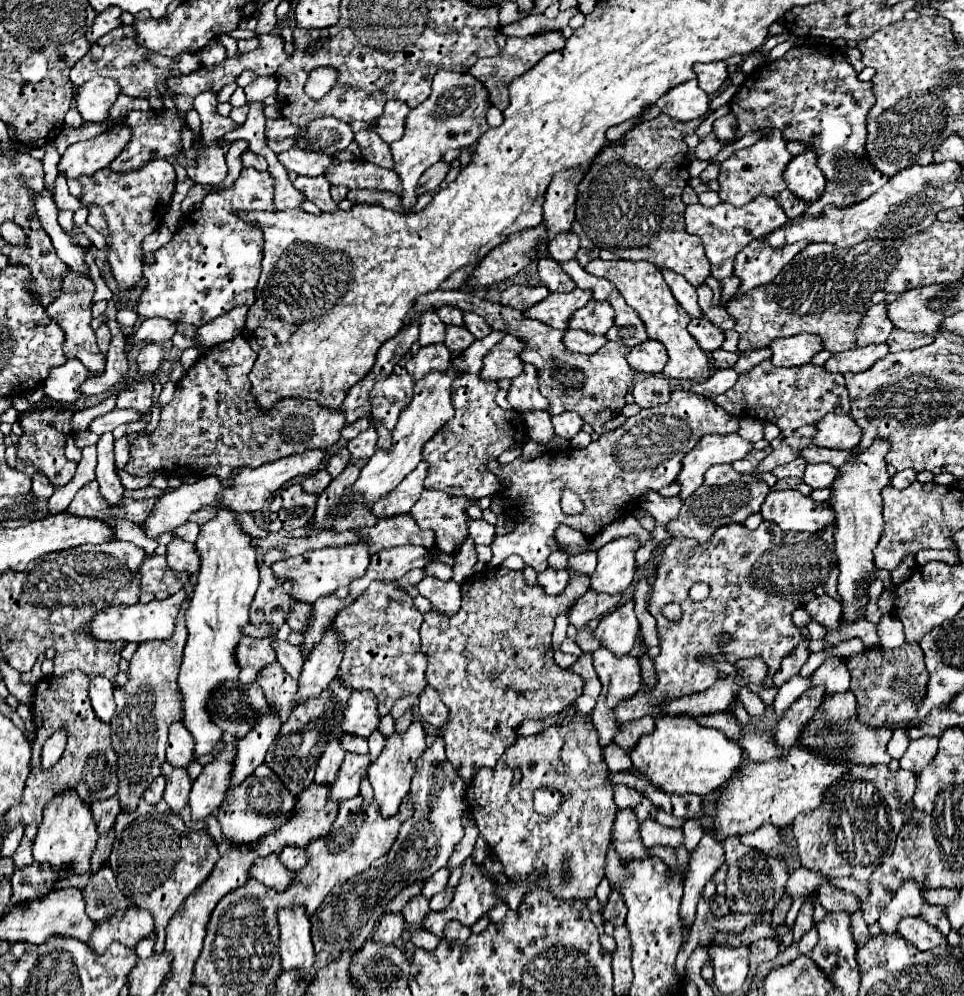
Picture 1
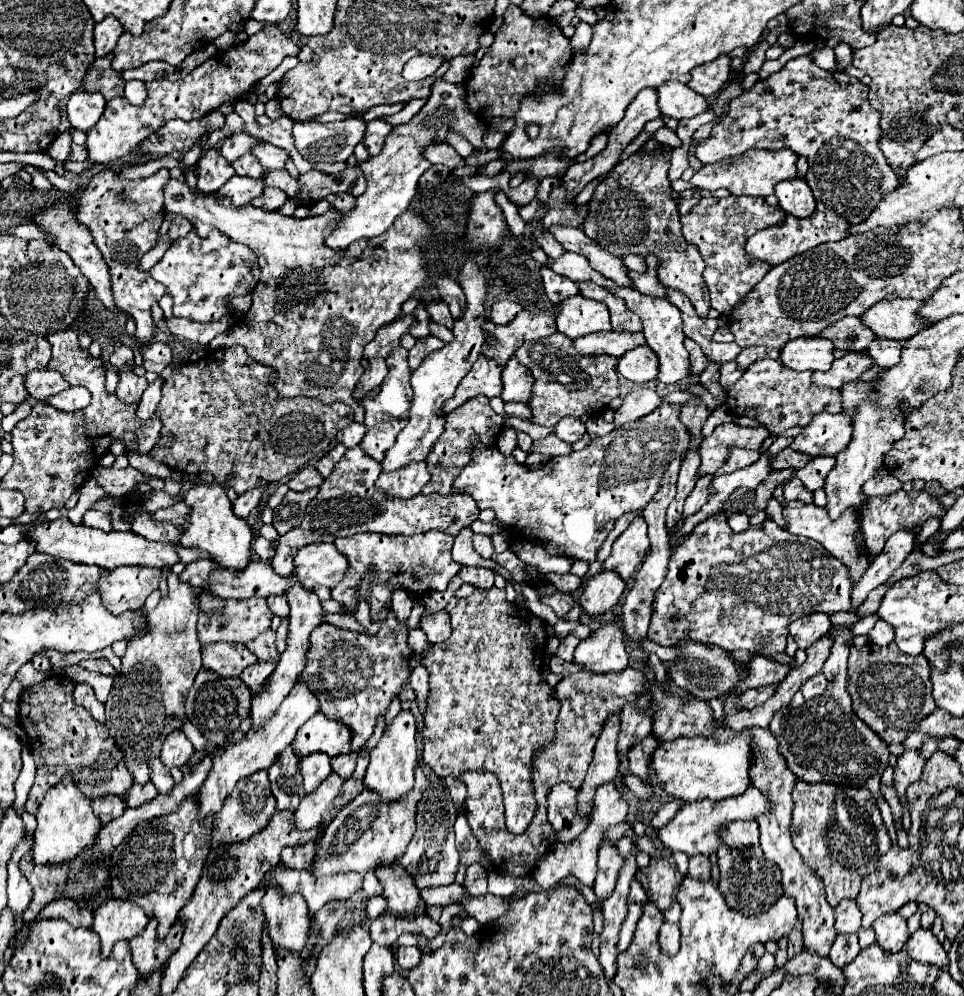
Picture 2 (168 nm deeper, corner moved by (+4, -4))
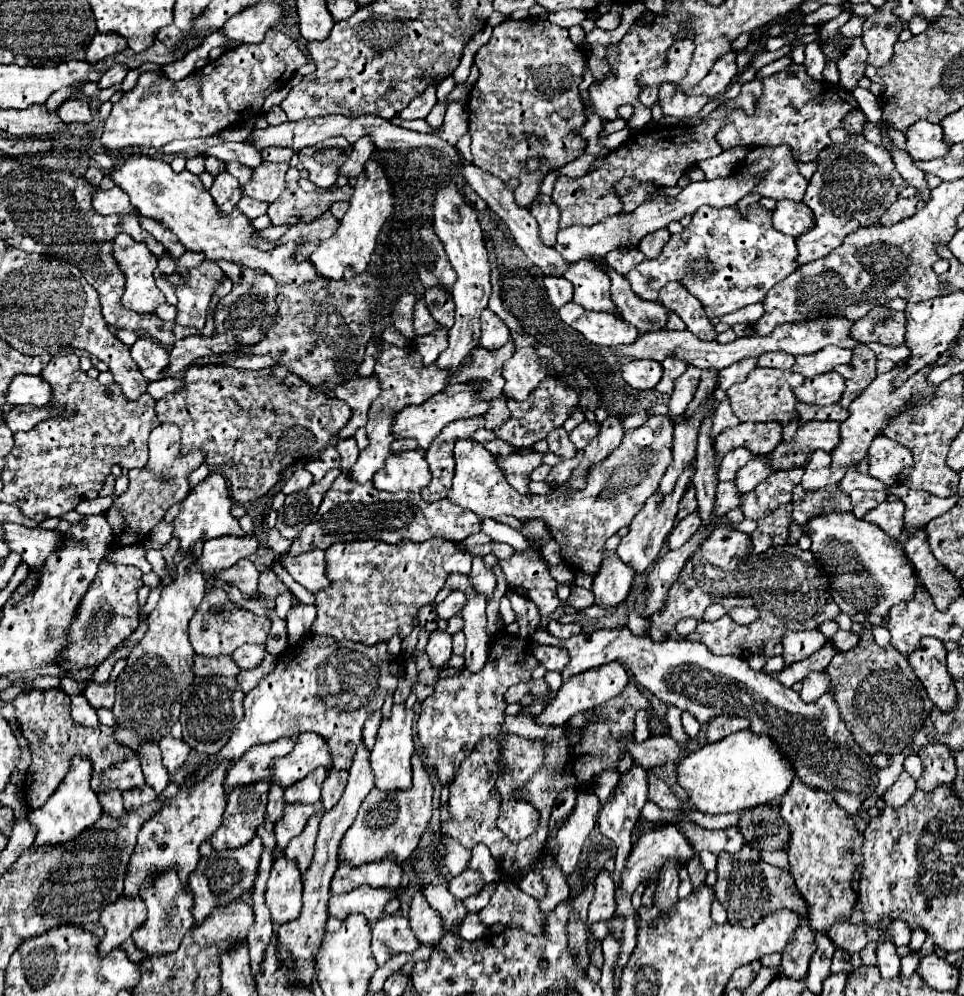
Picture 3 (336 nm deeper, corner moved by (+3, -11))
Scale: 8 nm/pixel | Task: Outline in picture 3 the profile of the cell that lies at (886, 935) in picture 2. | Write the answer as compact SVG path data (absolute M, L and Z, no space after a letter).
M881 941L877 945L877 967L883 979L891 979L901 971L901 957L897 955L895 943Z

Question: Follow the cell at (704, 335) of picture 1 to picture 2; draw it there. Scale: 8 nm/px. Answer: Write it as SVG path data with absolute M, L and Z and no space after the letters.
M686 338L684 344L686 344L686 350L690 354L690 374L702 374L706 370L706 366L708 366L708 358L704 356L702 348L694 340Z

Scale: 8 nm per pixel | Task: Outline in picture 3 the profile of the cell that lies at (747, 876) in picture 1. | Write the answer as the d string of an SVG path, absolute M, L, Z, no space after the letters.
M745 845L741 851L729 855L725 851L719 853L717 863L717 883L715 883L715 897L721 901L729 915L729 923L751 927L759 923L765 915L773 913L775 909L789 907L803 915L803 903L793 893L793 875L765 863L757 851Z

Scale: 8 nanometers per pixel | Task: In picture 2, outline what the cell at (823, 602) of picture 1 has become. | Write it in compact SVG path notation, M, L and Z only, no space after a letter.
M812 614L812 616L804 616L796 622L792 622L788 626L790 636L794 638L794 642L798 644L798 648L806 650L810 648L816 640L820 640L828 630L832 628L828 614Z

